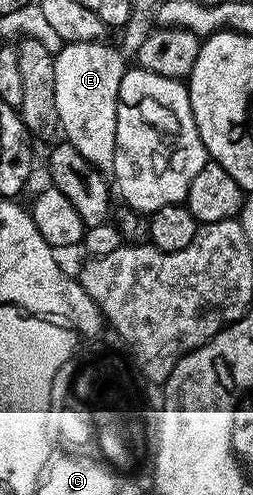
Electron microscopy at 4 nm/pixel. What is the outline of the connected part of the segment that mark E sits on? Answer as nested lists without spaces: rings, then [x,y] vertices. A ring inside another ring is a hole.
[[[105,41],[66,42],[54,56],[55,103],[59,127],[68,144],[102,173],[112,174],[115,159],[115,132],[118,126],[119,83],[127,61],[114,45]]]

